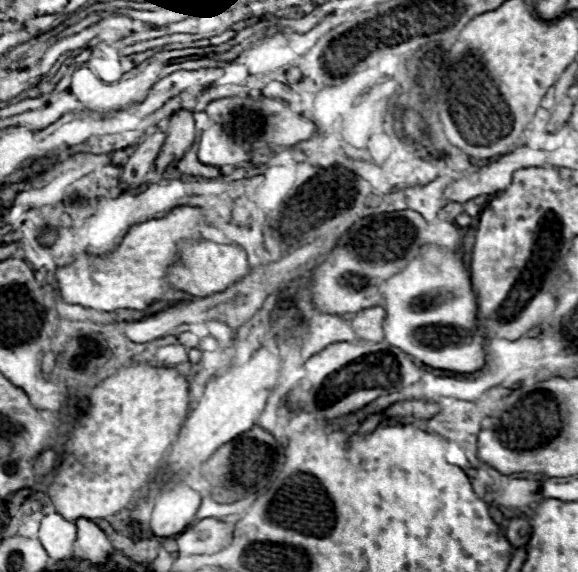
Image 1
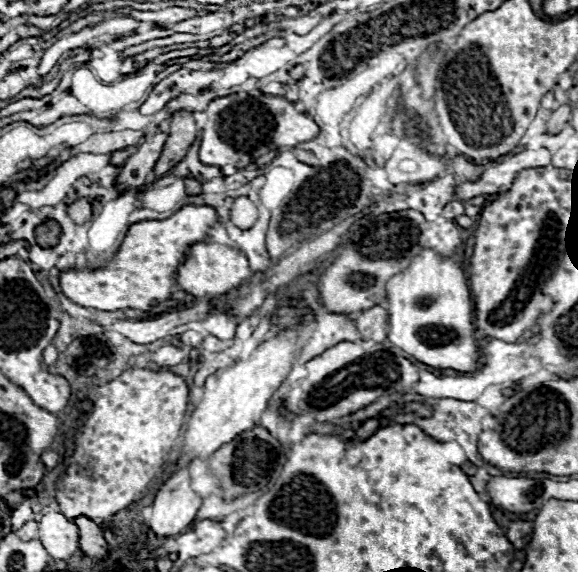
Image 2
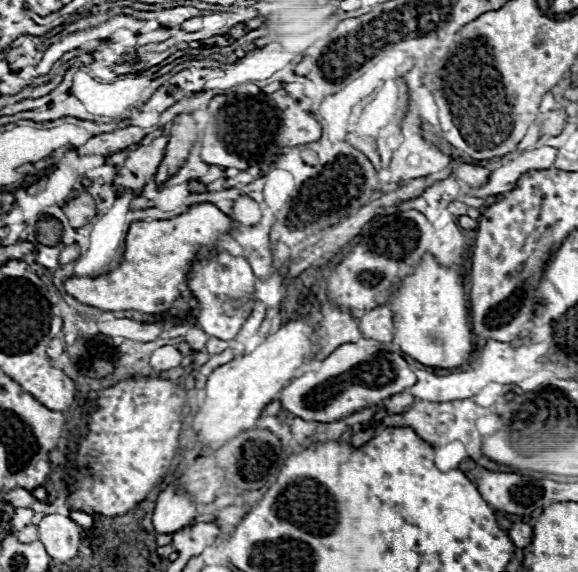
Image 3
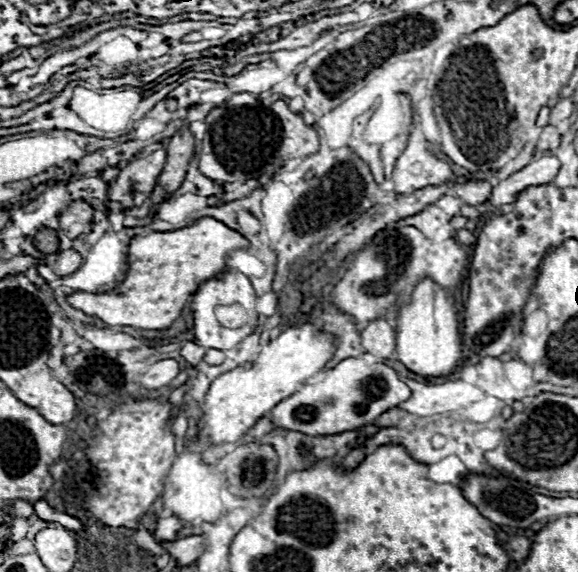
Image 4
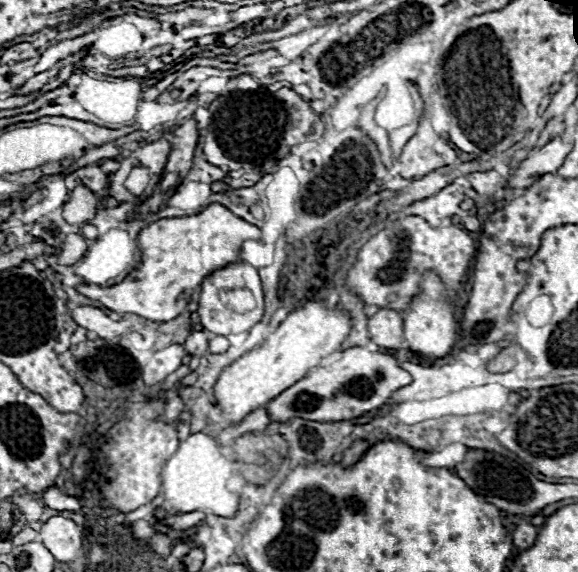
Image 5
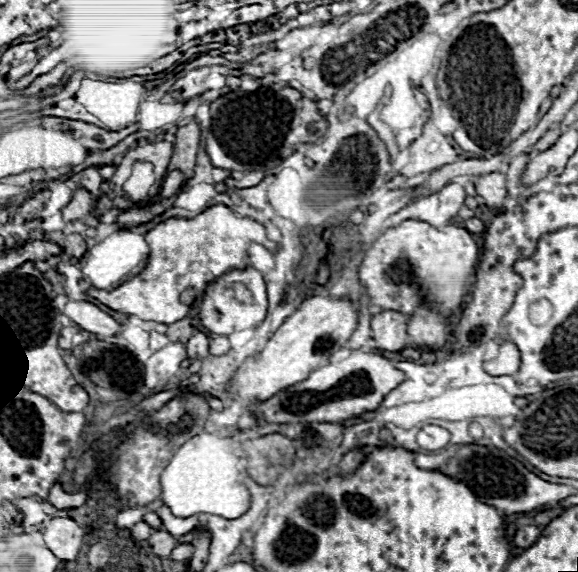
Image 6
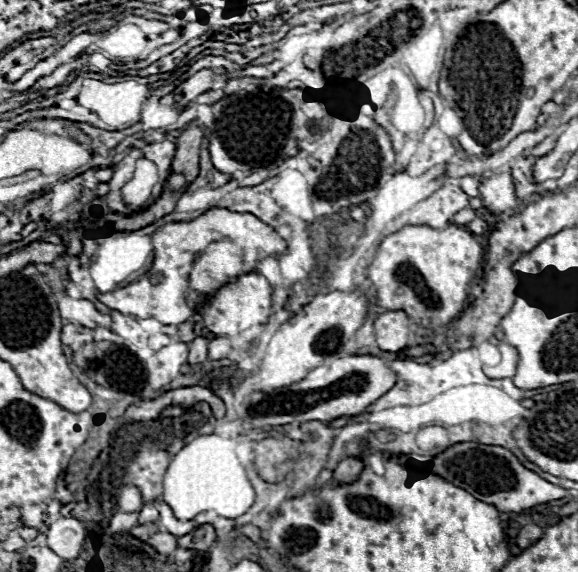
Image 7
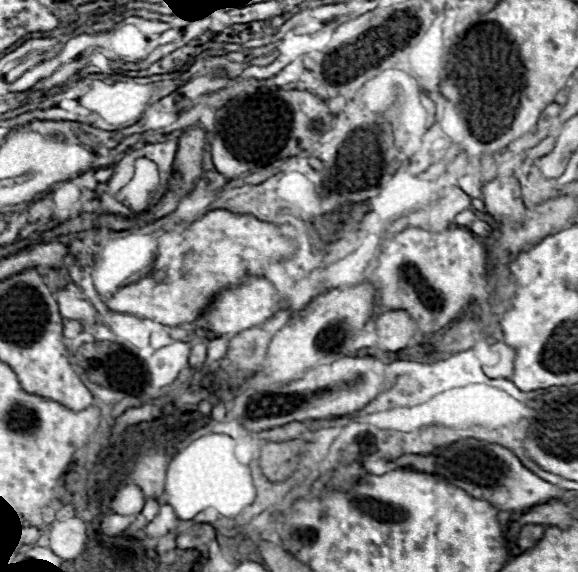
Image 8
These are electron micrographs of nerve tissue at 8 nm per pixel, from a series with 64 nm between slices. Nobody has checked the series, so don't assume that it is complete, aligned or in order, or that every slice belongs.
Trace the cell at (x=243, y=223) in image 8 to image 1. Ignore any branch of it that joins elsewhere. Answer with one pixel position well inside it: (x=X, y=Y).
(x=132, y=276)

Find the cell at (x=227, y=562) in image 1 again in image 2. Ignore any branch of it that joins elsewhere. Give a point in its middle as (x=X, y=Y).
(x=364, y=534)

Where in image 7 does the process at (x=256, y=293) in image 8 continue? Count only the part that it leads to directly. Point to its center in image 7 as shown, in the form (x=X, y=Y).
(x=246, y=303)

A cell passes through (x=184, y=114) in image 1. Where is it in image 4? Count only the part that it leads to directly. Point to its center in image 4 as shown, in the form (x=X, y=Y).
(x=180, y=149)

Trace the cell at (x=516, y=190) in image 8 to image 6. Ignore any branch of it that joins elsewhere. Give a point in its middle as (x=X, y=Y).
(x=492, y=187)

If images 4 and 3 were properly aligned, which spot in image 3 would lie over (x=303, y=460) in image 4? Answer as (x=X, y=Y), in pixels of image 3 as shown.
(x=307, y=447)

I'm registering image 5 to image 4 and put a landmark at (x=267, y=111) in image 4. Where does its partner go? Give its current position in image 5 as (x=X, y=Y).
(x=270, y=98)

